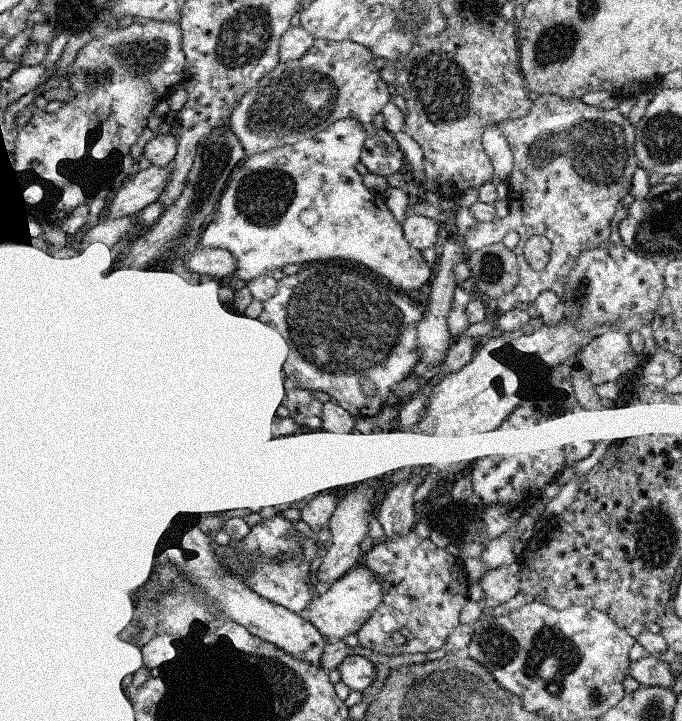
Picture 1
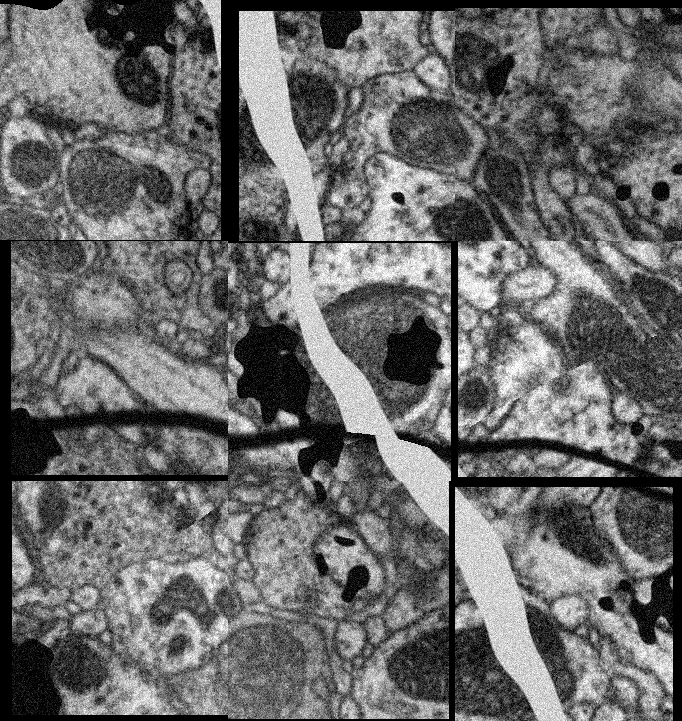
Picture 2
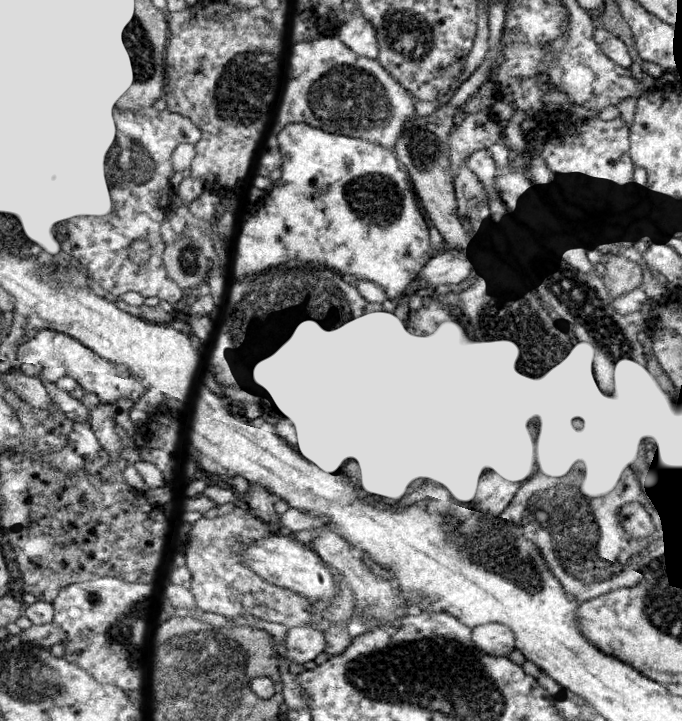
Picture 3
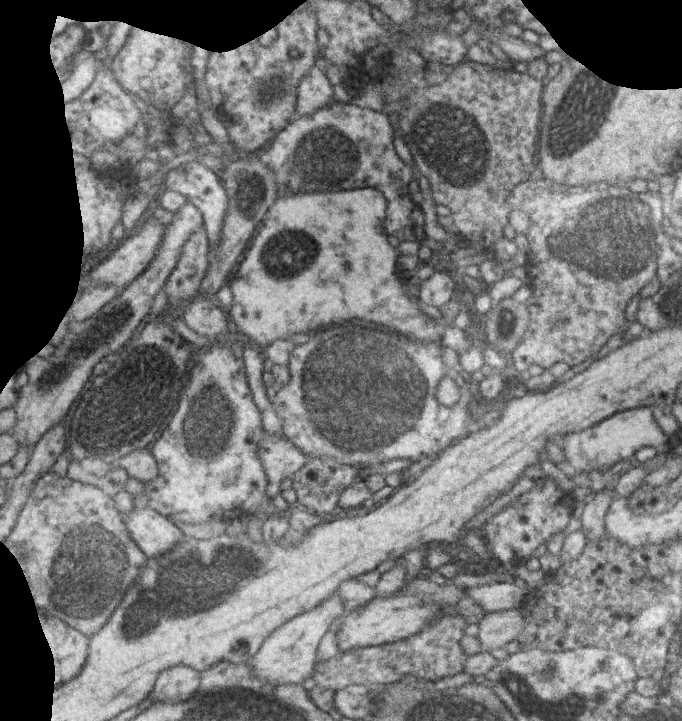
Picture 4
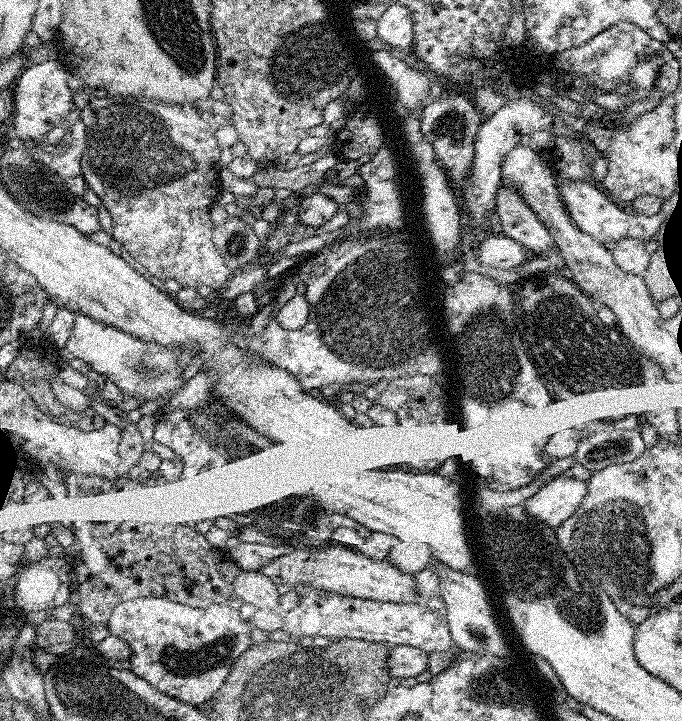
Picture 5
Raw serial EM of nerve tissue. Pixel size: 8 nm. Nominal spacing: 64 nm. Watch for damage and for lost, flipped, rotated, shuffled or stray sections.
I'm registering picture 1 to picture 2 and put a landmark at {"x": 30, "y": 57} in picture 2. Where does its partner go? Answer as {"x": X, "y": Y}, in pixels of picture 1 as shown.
{"x": 663, "y": 26}

